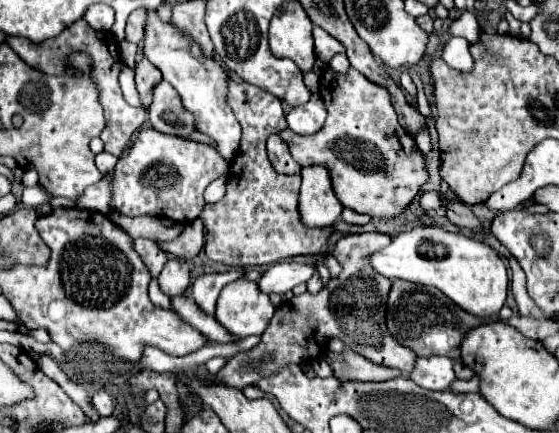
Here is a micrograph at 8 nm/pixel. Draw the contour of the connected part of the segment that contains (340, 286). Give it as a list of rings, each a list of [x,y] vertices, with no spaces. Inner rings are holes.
[[[363,232],[343,236],[335,246],[337,262],[341,264],[341,274],[337,278],[329,278],[327,286],[323,286],[317,294],[305,290],[299,296],[293,296],[285,304],[275,310],[275,316],[261,336],[261,342],[247,352],[239,352],[227,360],[227,364],[217,372],[217,378],[229,386],[243,390],[247,386],[255,386],[264,376],[273,376],[289,364],[303,364],[307,358],[315,360],[323,356],[329,338],[339,338],[345,346],[373,364],[399,368],[403,376],[409,376],[415,368],[415,352],[401,346],[391,332],[387,330],[387,294],[391,290],[391,280],[381,276],[371,264],[369,258],[375,250],[385,248],[393,238],[379,232]],[[267,352],[277,352],[277,360],[273,364],[259,364],[259,360]]]

